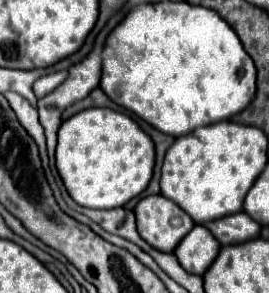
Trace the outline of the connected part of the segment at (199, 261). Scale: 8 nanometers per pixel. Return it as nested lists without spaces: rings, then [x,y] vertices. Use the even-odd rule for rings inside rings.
[[[196,224],[178,244],[174,254],[178,262],[182,262],[182,268],[186,268],[190,274],[202,276],[220,254],[220,248],[222,246],[212,232],[206,226]]]

